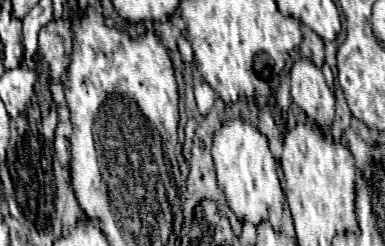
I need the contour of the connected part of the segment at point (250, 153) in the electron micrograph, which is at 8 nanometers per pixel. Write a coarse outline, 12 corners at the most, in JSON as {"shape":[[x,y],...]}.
{"shape":[[233,118],[213,132],[217,182],[231,210],[281,228],[279,162]]}

